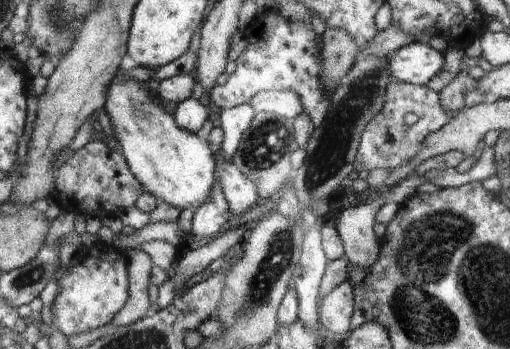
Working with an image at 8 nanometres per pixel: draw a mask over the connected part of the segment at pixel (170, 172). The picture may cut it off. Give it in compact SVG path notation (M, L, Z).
M119 74L108 85L106 106L114 138L118 141L129 170L154 198L172 208L200 208L212 198L216 158L211 145L176 125L174 115L168 114L163 100L152 98L148 83L137 82Z

